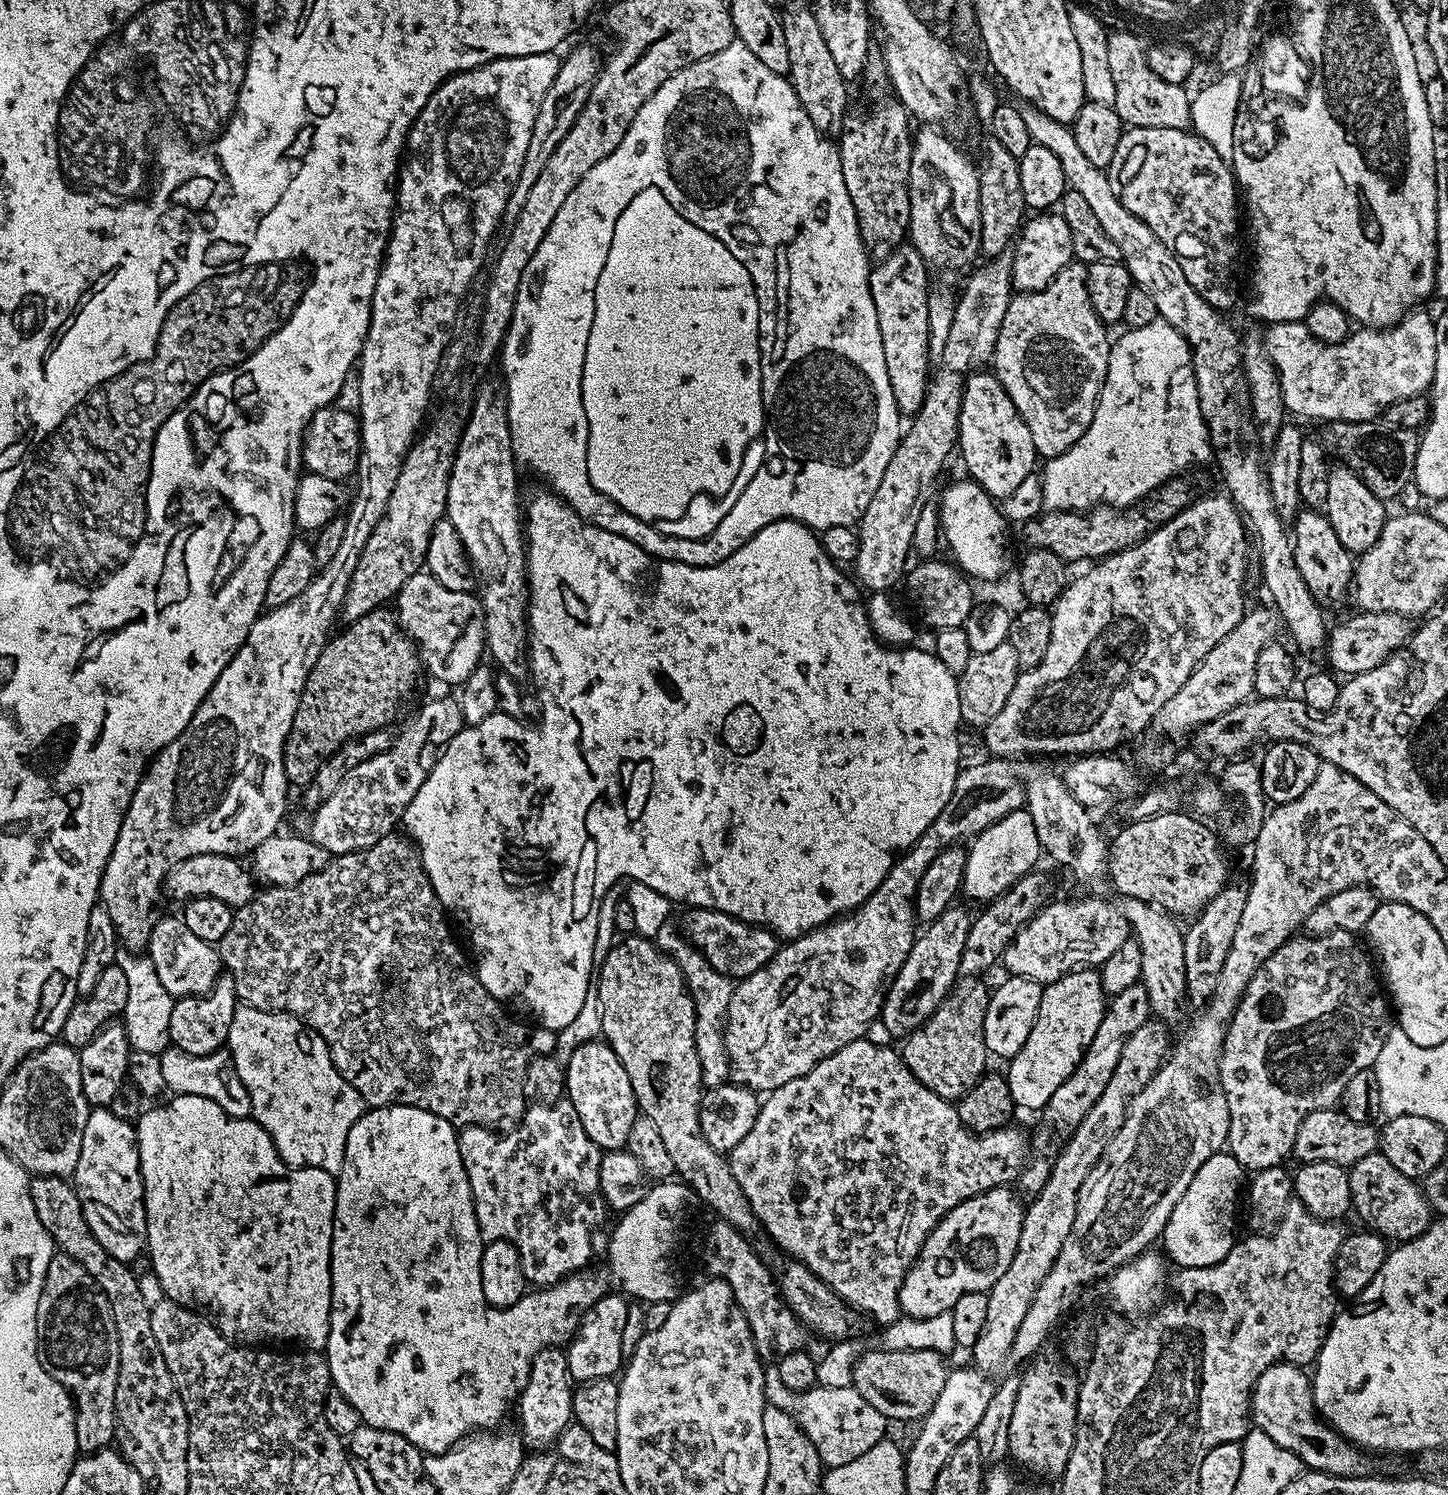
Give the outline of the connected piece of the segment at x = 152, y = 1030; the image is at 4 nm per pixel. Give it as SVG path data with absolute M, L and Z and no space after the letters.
M124 950L119 953L118 963L126 974L126 983L130 990L122 1013L128 1047L132 1052L159 1056L170 1047L168 1031L174 997L166 990L166 986L162 986L162 981L154 970L154 962L147 954L133 954Z

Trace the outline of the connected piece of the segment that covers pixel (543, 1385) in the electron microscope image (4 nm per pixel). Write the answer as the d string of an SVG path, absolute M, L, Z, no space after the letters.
M563 1347L543 1348L534 1357L526 1386L520 1391L520 1425L518 1431L524 1437L524 1446L528 1450L548 1450L560 1439L562 1430L573 1423L572 1394L574 1381L568 1369L568 1353Z

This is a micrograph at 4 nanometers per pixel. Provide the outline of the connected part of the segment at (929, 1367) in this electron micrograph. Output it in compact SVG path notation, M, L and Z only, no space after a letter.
M901 1348L886 1352L868 1352L857 1355L852 1365L851 1387L866 1398L879 1414L888 1422L894 1420L923 1421L924 1415L938 1402L938 1394L942 1394L942 1386L946 1386L946 1378L950 1364L943 1360L937 1349L918 1350L917 1348Z

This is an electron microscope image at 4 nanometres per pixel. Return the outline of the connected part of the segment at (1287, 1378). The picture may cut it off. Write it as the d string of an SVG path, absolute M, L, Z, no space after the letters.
M1279 1363L1270 1366L1258 1378L1258 1382L1252 1387L1254 1397L1254 1413L1251 1415L1251 1423L1257 1429L1262 1430L1267 1436L1272 1436L1274 1442L1281 1444L1286 1450L1296 1455L1297 1461L1302 1462L1303 1467L1308 1470L1326 1470L1329 1476L1358 1476L1361 1475L1360 1468L1361 1449L1357 1448L1351 1440L1345 1440L1339 1435L1331 1424L1325 1423L1316 1413L1316 1403L1312 1400L1312 1382L1306 1378L1303 1367Z

